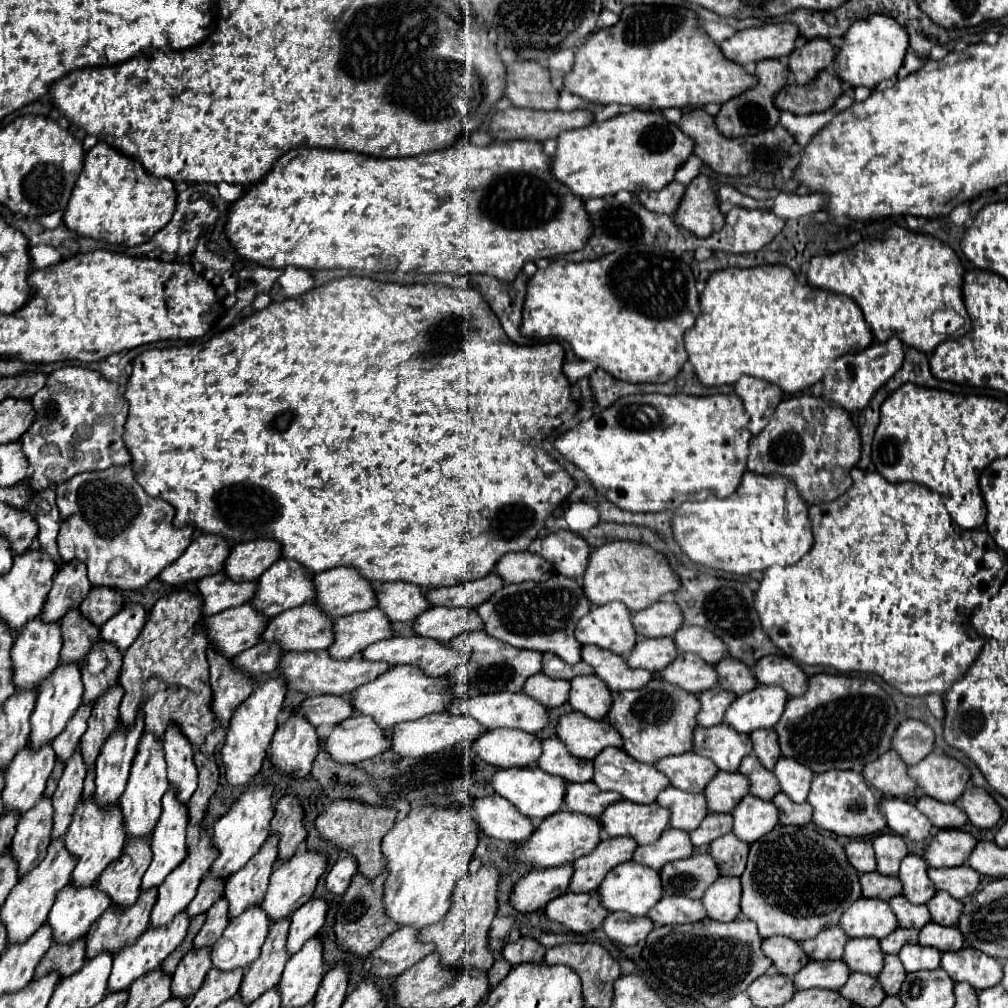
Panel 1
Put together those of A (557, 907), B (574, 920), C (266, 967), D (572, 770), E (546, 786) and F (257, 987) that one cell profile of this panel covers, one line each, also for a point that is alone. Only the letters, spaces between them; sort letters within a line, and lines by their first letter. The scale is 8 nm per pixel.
A B
C F
D
E

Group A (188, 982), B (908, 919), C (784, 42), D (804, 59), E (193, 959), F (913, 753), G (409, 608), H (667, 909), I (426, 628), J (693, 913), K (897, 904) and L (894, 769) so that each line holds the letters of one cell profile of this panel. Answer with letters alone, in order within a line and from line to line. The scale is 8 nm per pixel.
A E
B K
C
D
F
G
H J
I
L

